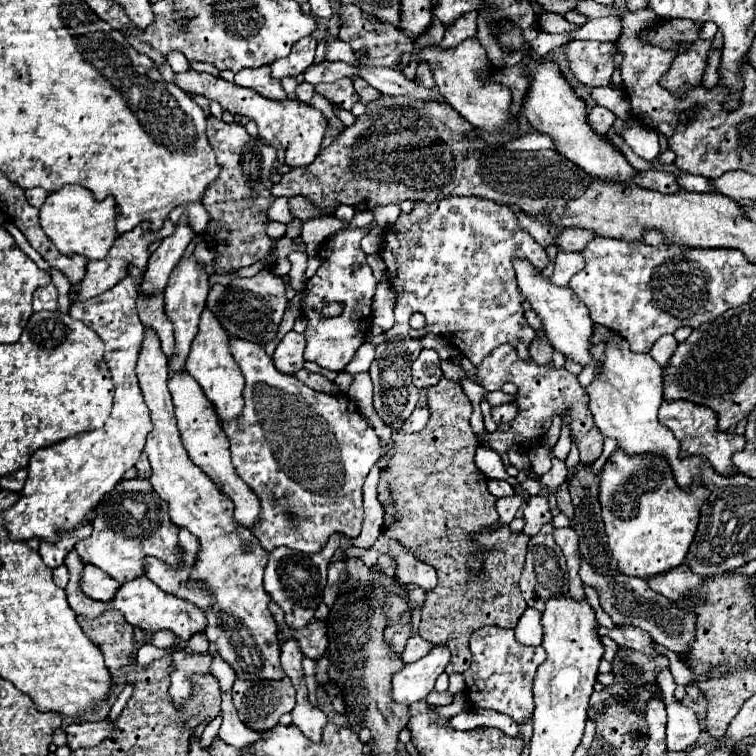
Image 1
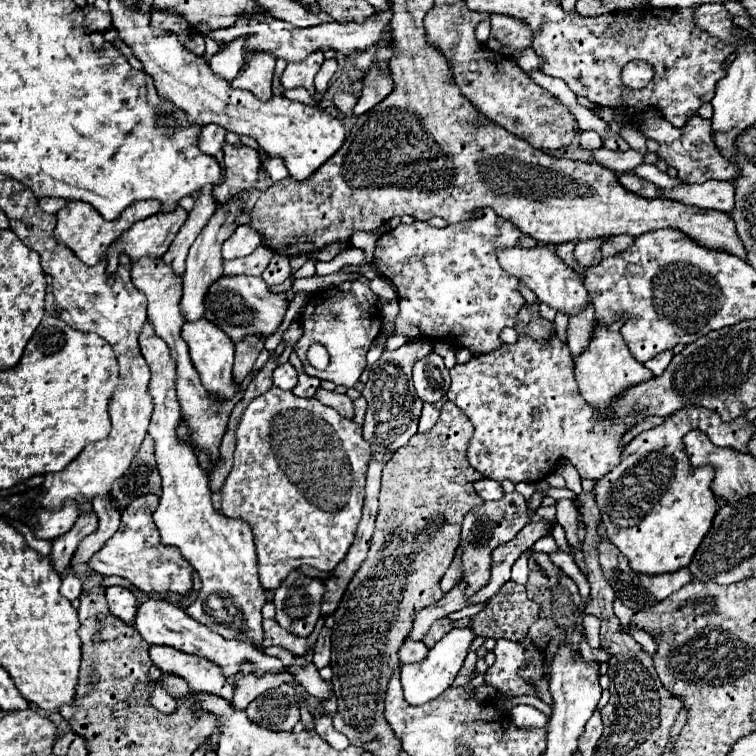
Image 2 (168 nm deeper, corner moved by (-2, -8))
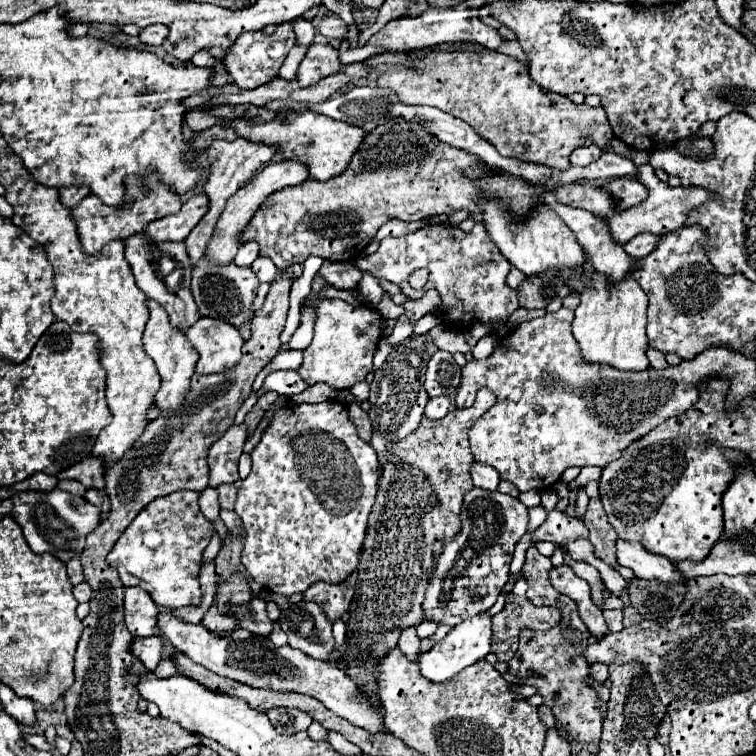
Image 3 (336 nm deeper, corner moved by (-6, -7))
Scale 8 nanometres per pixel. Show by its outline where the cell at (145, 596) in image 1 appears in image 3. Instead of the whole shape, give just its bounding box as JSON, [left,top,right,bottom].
[158,609,386,733]

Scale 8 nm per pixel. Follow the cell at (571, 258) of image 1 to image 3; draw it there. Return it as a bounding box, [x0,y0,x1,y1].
[608,165,716,245]

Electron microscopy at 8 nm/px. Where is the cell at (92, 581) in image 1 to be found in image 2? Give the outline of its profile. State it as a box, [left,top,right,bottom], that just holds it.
[106,586,138,624]

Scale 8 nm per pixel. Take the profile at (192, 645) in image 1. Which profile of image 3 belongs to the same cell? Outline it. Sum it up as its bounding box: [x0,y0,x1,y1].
[132,637,164,671]

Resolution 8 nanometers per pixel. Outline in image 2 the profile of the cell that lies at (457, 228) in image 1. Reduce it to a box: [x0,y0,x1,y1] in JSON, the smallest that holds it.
[372,208,536,354]

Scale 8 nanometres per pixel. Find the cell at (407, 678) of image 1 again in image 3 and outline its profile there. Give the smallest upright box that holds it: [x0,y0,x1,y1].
[418,613,492,683]

